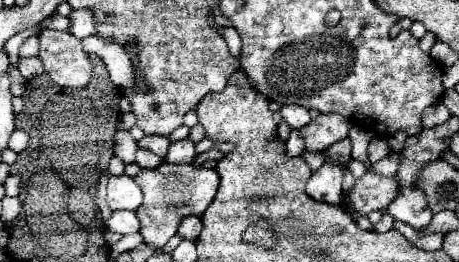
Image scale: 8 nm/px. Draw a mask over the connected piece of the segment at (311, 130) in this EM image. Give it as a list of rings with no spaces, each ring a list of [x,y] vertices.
[[[320,113],[306,127],[302,127],[300,133],[304,135],[308,151],[326,151],[332,143],[348,137],[350,127],[350,117],[342,117],[340,113]]]

